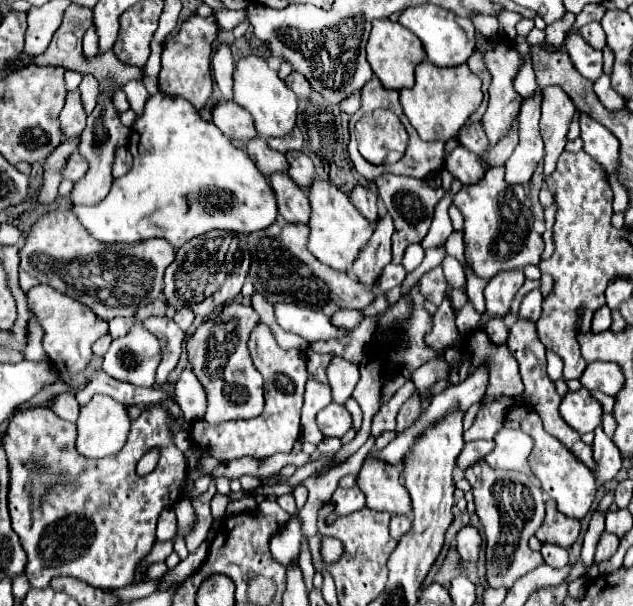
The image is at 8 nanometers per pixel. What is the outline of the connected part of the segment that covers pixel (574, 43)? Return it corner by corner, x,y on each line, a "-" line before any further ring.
568,30
564,38
566,52
574,64
574,68
588,80
596,80
602,74
602,52
594,50
582,36
580,32

